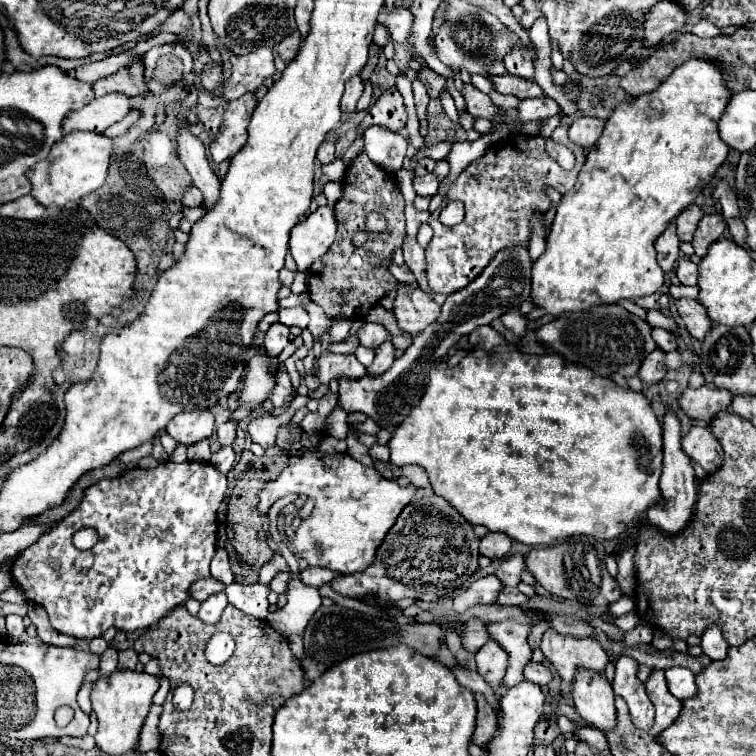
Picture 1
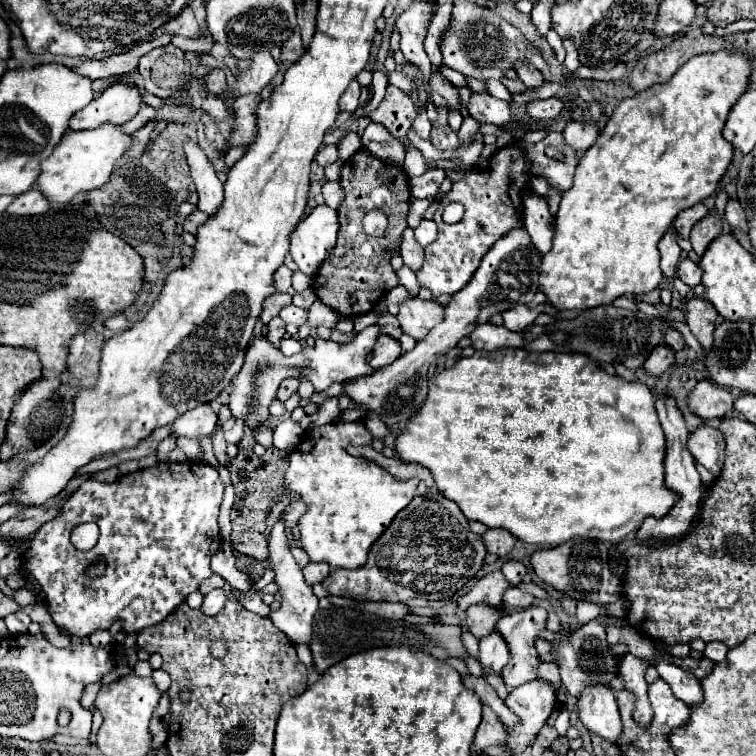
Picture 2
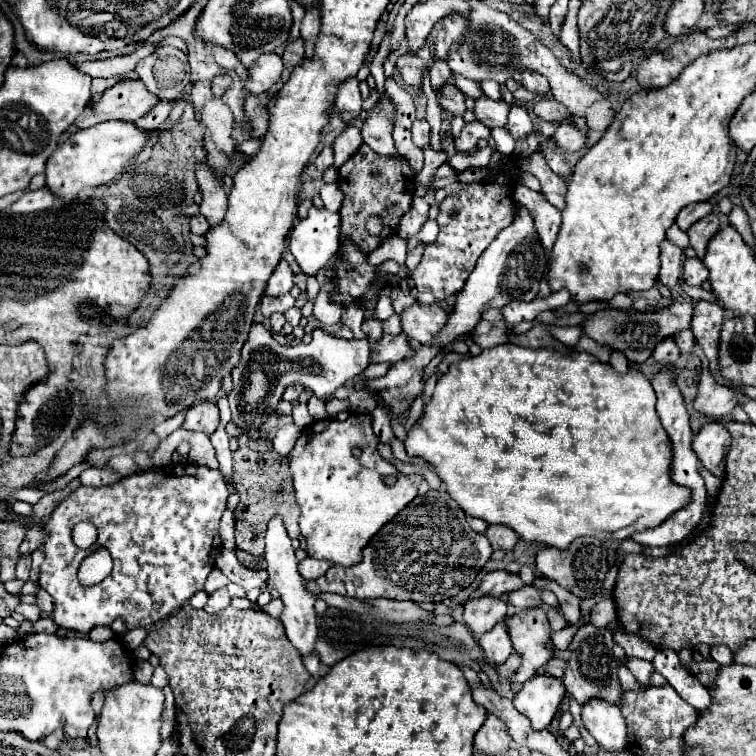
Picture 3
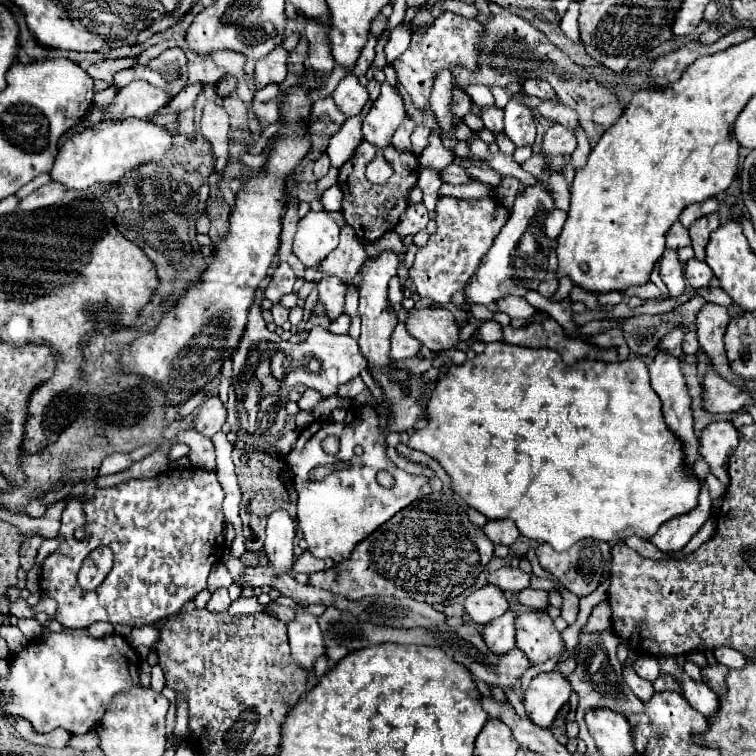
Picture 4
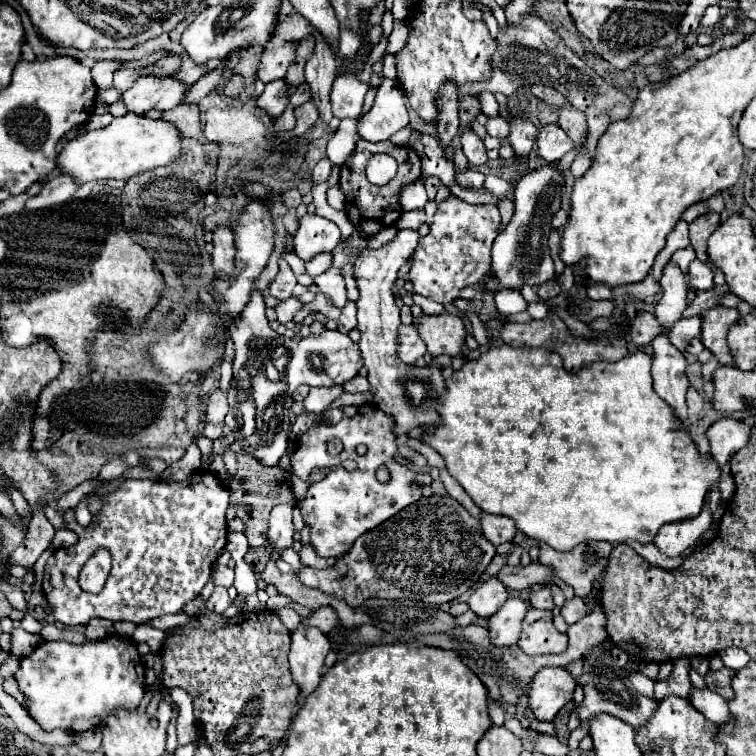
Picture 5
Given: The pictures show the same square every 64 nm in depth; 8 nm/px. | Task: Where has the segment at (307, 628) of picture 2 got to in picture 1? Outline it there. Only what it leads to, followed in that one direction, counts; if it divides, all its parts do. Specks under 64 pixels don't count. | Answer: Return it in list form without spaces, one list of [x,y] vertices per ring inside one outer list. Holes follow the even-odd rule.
[[[292,578],[288,582],[286,598],[288,598],[288,604],[282,610],[276,610],[276,612],[268,614],[266,620],[282,636],[292,636],[292,634],[302,636],[308,620],[312,618],[312,614],[322,604],[318,588],[302,584],[300,578]]]

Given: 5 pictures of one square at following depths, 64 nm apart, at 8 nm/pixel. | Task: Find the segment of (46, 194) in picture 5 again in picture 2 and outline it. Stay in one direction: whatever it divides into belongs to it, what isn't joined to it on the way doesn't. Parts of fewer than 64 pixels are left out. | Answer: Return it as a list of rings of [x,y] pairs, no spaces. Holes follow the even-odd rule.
[[[30,190],[30,192],[18,196],[6,208],[6,212],[14,214],[14,216],[40,216],[40,214],[46,214],[48,208],[50,208],[48,200],[38,190]]]

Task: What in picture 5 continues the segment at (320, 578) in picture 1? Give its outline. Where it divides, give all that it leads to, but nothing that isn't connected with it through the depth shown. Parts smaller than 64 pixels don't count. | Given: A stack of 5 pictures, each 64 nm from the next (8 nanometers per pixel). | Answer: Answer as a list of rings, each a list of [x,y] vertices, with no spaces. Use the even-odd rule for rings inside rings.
[[[304,544],[300,550],[300,564],[310,566],[310,568],[328,568],[328,566],[336,564],[336,560],[334,558],[320,558],[310,544]]]

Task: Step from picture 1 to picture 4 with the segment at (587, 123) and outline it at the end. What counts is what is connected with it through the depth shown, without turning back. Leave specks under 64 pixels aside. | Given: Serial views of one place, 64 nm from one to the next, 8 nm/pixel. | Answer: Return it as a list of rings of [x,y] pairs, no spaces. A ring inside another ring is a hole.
[[[554,124],[552,128],[546,130],[542,146],[544,146],[546,156],[564,156],[564,154],[572,154],[578,142],[572,130],[564,128],[562,124]]]

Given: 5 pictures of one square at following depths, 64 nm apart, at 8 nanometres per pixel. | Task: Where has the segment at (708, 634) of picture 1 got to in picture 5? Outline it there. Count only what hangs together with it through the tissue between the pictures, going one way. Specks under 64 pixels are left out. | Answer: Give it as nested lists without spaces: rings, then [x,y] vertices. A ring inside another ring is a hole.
[[[726,648],[724,652],[718,652],[718,656],[722,658],[724,666],[732,670],[740,670],[750,662],[750,656],[742,648]]]

